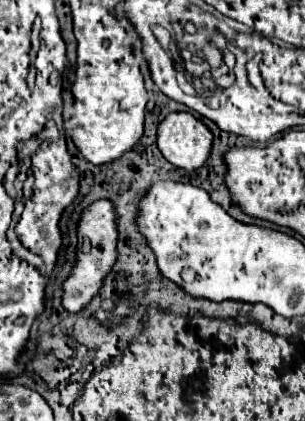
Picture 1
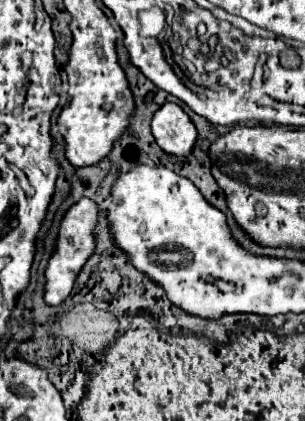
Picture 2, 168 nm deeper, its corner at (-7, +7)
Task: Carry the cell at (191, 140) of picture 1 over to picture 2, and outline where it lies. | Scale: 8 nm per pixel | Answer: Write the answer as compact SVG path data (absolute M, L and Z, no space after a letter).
M164 104L152 116L152 136L156 144L174 156L188 156L196 142L196 128L178 104Z

